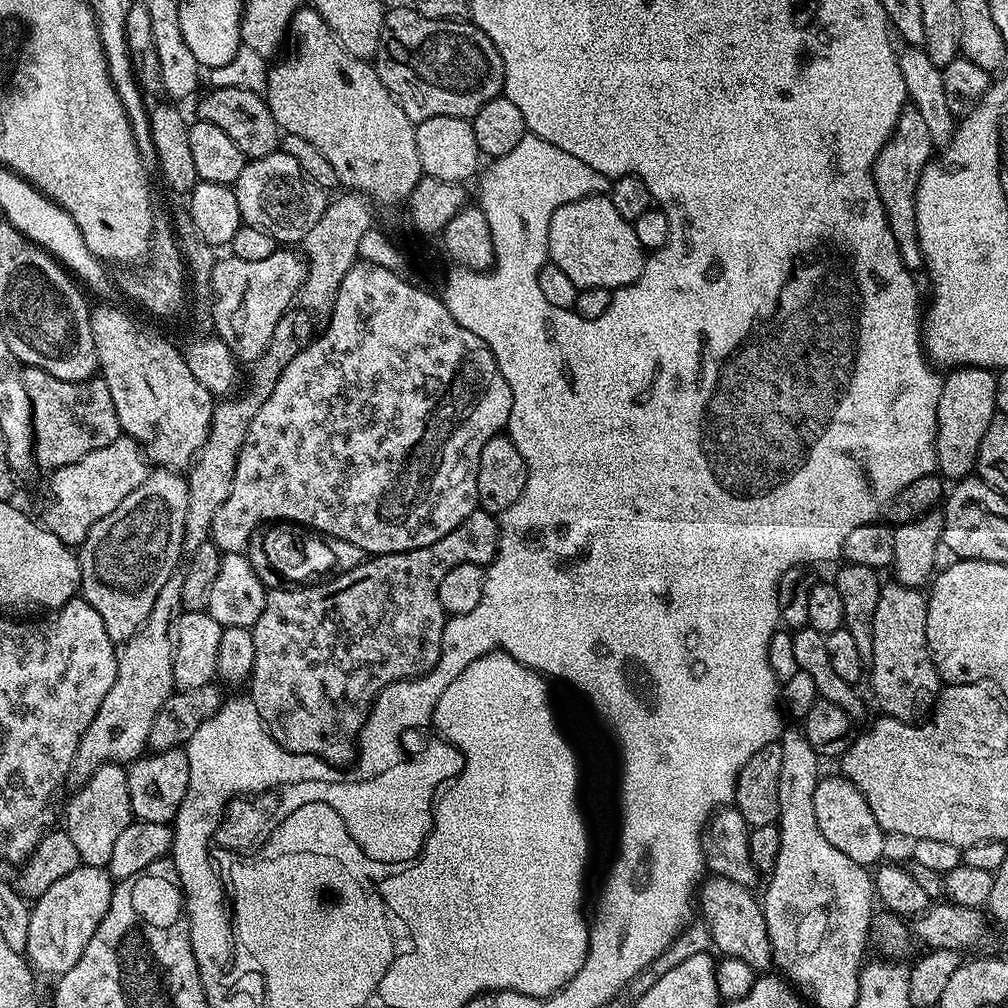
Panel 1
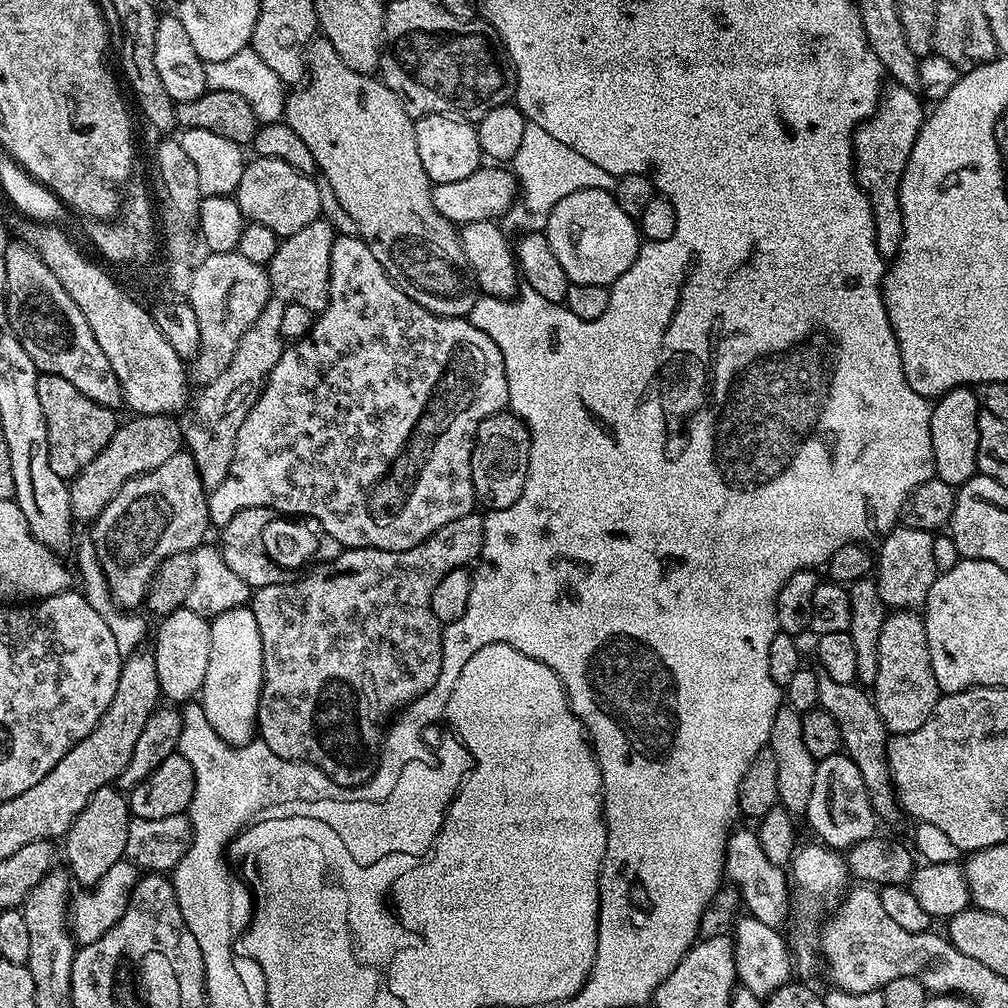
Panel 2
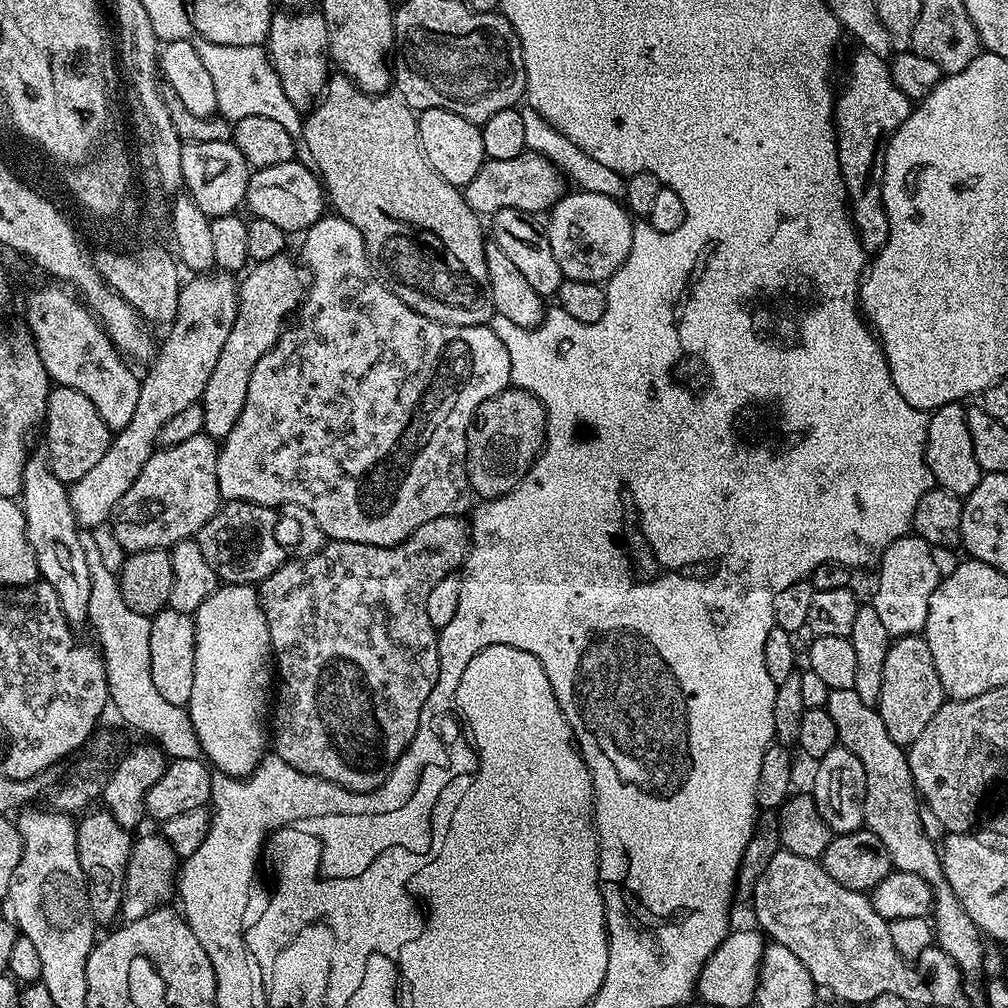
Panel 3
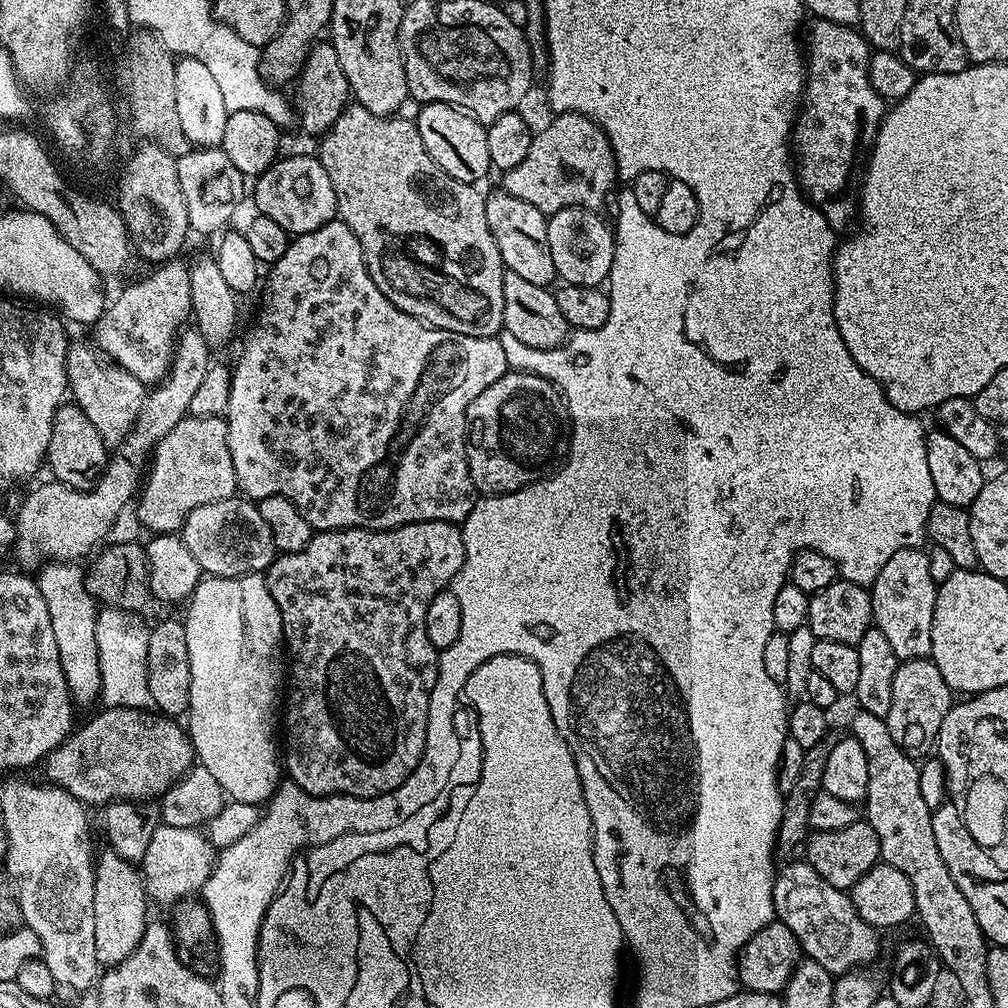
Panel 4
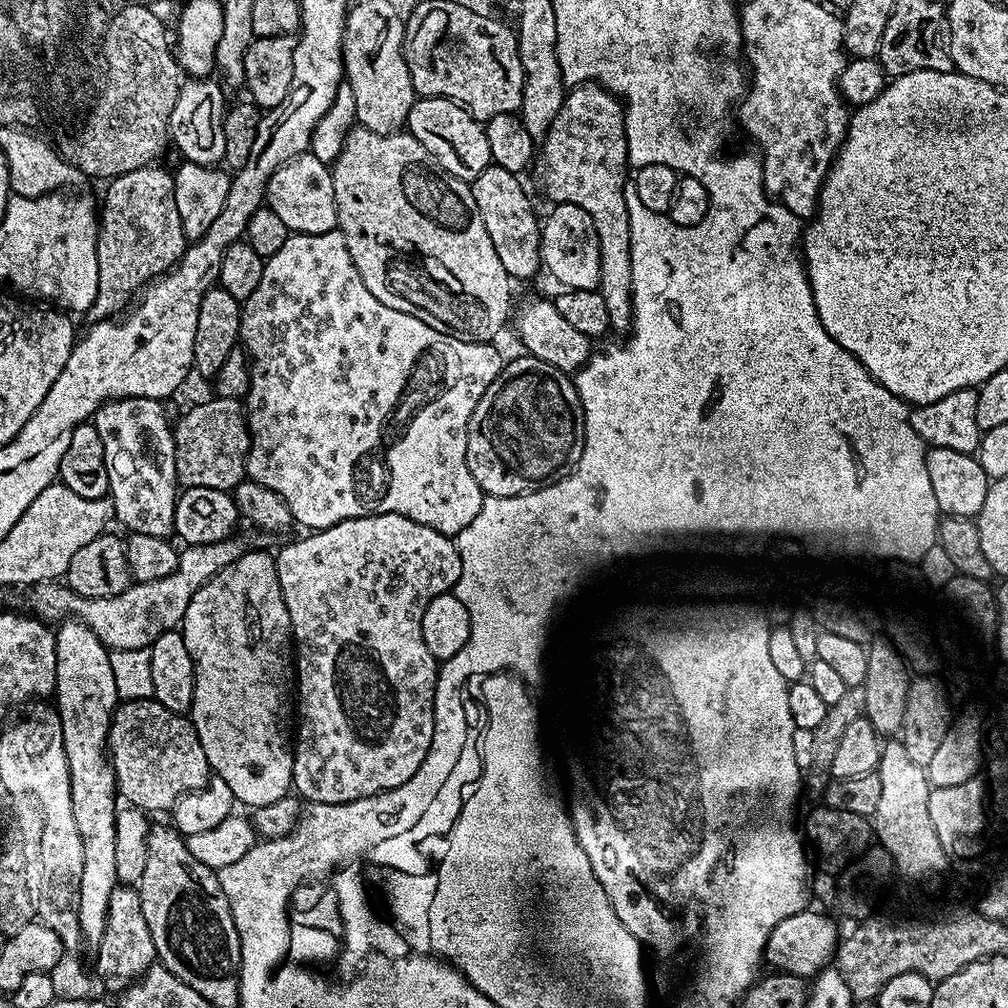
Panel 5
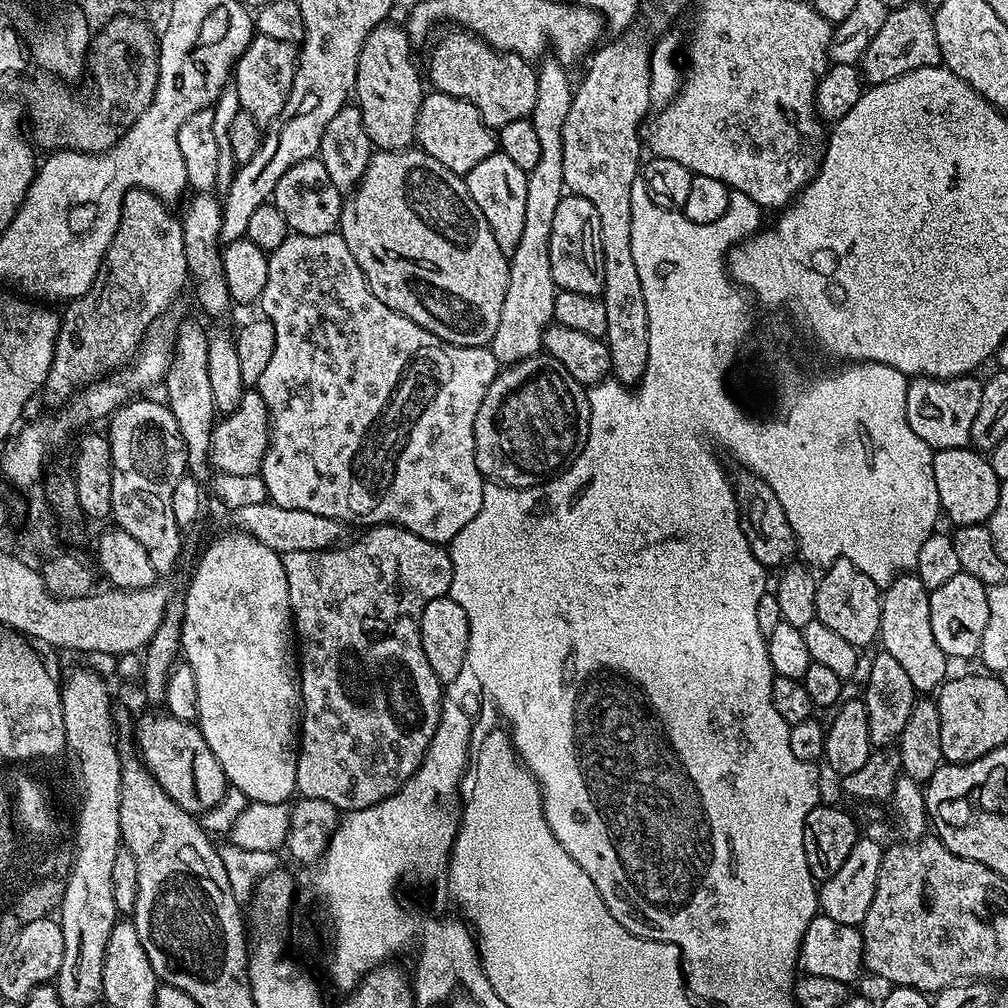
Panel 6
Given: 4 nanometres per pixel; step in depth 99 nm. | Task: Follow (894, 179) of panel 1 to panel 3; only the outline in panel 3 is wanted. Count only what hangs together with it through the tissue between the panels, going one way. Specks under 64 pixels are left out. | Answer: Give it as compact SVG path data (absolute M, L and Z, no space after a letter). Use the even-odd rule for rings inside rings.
M857 50L852 56L852 61L848 64L848 73L844 76L845 88L839 89L838 95L834 100L834 119L836 122L836 153L838 154L838 162L840 163L840 173L844 179L844 187L848 189L848 203L850 205L850 215L852 223L855 224L857 232L860 233L860 244L864 247L865 253L875 254L882 250L882 246L886 246L886 238L890 234L890 222L886 218L886 210L882 206L882 190L880 189L880 181L884 179L884 151L890 142L890 138L898 130L898 126L902 126L902 122L906 122L906 118L912 113L914 107L913 101L906 98L906 94L902 94L902 90L898 90L898 86L894 86L892 75L889 73L889 61L883 56L867 52L865 50Z

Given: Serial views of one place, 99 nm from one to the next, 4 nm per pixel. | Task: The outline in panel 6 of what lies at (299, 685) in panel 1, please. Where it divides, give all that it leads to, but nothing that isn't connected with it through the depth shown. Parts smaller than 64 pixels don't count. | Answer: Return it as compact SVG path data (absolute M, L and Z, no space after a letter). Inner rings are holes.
M377 524L367 529L349 548L337 546L326 550L294 550L283 553L286 570L286 586L290 590L290 606L294 621L294 635L298 641L298 675L300 678L300 698L302 701L302 727L298 732L296 754L296 792L301 797L322 798L337 810L345 813L361 812L366 806L374 806L393 796L418 770L442 711L442 681L430 670L430 662L422 650L420 619L422 610L434 602L434 598L448 595L452 581L452 557L443 544L435 544L399 524Z

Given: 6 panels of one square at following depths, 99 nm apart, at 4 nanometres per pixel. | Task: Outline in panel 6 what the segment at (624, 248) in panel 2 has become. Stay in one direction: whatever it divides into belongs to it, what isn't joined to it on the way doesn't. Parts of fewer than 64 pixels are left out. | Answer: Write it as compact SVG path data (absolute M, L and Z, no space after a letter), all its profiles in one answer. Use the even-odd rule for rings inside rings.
M566 194L558 202L554 226L550 230L550 270L557 289L600 296L604 290L604 259L598 210L586 198Z

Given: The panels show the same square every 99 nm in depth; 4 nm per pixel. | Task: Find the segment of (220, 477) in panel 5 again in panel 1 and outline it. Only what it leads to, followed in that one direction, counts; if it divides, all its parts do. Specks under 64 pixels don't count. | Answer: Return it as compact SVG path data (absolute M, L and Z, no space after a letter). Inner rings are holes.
M152 470L149 471L146 482L142 482L138 490L130 490L130 494L122 498L118 510L110 510L110 514L98 521L86 534L84 543L79 545L79 595L87 604L94 606L94 610L98 610L113 642L129 640L139 632L154 606L154 598L158 598L162 586L166 586L166 582L177 571L176 563L180 560L180 552L185 551L187 509L187 479L176 470Z

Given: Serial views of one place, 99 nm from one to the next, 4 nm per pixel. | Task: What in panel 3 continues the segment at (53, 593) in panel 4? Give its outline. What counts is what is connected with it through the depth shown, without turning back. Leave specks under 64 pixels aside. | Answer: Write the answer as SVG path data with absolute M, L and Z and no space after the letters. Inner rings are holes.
M29 455L24 462L24 486L18 497L24 509L24 525L30 546L36 555L39 579L54 586L58 602L62 602L62 614L73 626L88 624L90 610L90 568L86 566L86 554L80 541L81 529L70 506L68 488L53 474L43 455Z

